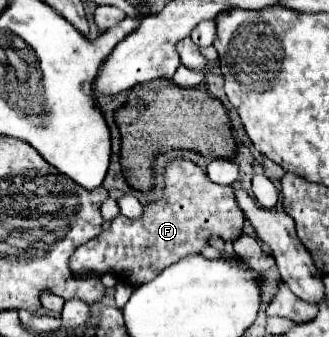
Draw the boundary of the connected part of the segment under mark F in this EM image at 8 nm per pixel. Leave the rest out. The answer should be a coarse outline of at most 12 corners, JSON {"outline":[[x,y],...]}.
{"outline":[[193,162],[163,200],[117,216],[71,256],[77,276],[145,284],[211,234],[243,232],[235,190]]}

